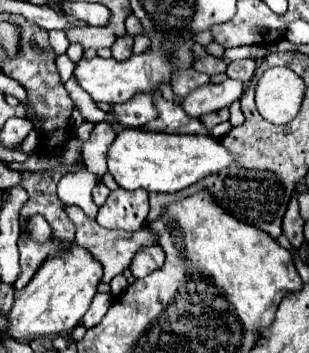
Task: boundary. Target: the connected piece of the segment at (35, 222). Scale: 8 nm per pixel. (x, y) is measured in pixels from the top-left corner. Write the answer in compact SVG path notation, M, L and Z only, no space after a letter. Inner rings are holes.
M32 216L32 220L26 224L26 230L22 230L22 236L36 242L46 242L52 240L52 228L42 216Z

